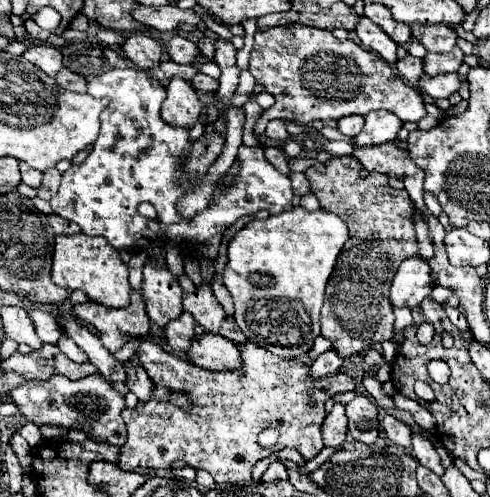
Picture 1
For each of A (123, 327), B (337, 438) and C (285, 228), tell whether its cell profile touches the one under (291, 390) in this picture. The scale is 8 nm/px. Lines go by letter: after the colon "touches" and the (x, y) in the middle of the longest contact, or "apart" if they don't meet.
A: touches (133, 335)
B: touches (321, 432)
C: touches (274, 353)

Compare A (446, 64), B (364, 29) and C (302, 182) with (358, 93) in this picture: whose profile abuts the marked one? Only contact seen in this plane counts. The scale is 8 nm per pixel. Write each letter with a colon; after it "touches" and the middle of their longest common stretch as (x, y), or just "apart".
A: apart
B: touches (378, 54)
C: apart

